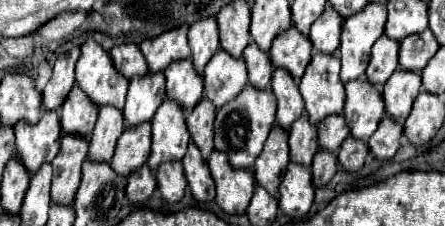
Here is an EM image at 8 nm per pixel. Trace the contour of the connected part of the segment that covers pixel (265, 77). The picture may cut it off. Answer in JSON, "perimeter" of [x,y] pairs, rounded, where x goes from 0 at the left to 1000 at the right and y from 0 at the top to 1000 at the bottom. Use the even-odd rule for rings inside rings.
{"perimeter":[[[560,190],[546,252],[551,252],[555,305],[560,305],[560,367],[573,376],[578,394],[600,394],[609,367],[609,332],[613,332],[613,288],[604,261],[604,235],[587,226],[573,190]]]}

